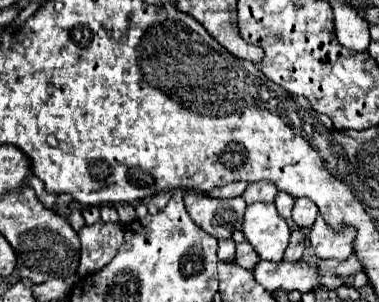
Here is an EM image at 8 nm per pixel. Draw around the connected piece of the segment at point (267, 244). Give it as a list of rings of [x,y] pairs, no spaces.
[[[248,204],[242,234],[254,246],[260,260],[282,262],[290,228],[286,220],[278,216],[274,204]]]

